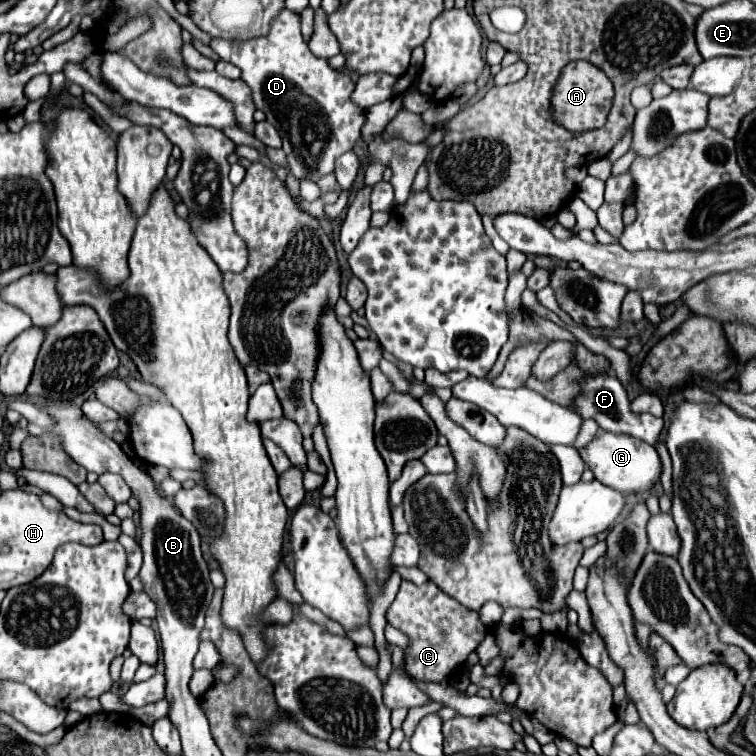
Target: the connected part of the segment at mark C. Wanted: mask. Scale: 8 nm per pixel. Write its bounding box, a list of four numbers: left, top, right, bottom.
[388,581,488,683]

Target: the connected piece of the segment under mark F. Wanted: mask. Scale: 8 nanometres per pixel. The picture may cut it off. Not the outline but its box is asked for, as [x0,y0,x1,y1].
[576,375,664,445]

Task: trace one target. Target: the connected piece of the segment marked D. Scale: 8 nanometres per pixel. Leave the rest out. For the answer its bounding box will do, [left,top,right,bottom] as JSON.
[210,9,366,179]

